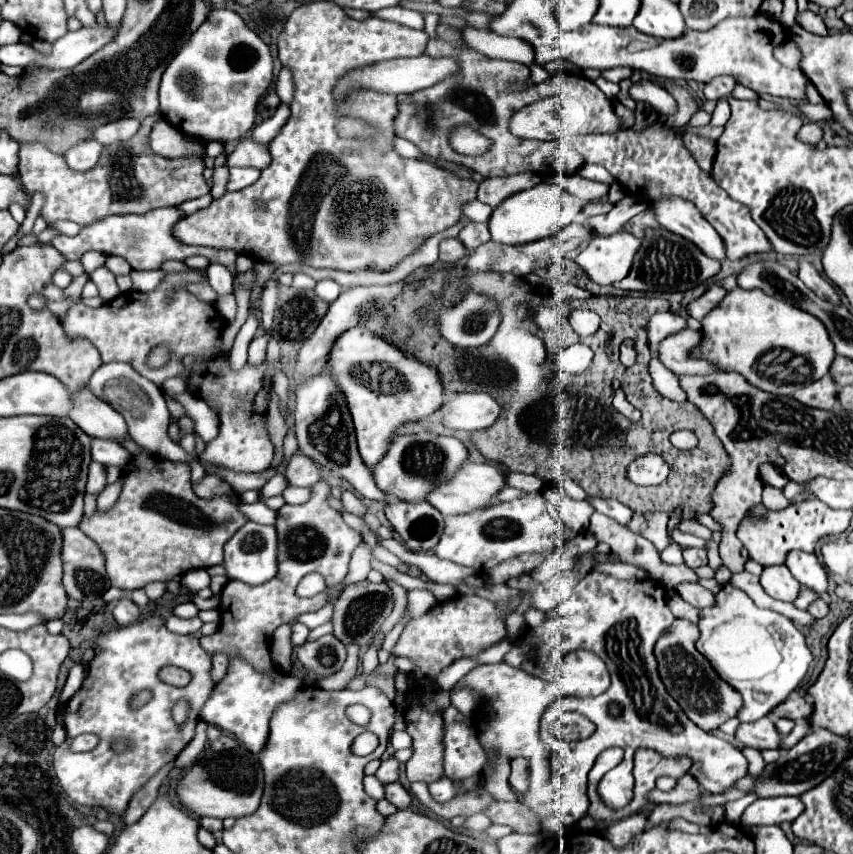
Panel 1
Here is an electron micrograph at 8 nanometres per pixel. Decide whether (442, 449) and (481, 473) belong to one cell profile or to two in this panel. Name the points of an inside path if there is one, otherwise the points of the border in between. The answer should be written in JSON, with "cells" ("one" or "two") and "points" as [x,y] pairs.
{"cells":"two","points":[[427,501],[427,495],[430,495],[431,491],[434,491],[443,483],[449,482],[450,478],[453,478],[460,471],[463,463],[469,461]]}

